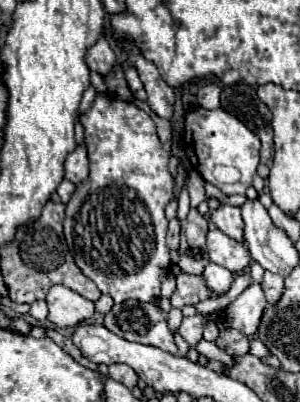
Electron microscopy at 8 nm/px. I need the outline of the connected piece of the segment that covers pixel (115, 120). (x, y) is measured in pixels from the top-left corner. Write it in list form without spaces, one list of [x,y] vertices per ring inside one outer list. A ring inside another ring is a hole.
[[[98,94],[90,110],[80,114],[80,124],[84,126],[90,176],[86,182],[76,186],[74,196],[66,204],[64,236],[68,250],[74,256],[76,266],[98,286],[102,294],[112,296],[116,304],[126,300],[152,302],[156,296],[160,296],[160,282],[170,268],[170,254],[166,246],[168,220],[164,216],[166,204],[174,198],[174,178],[168,172],[170,154],[162,148],[152,118],[144,110],[116,96]],[[136,196],[150,214],[150,220],[140,220],[140,204],[136,204]]]

